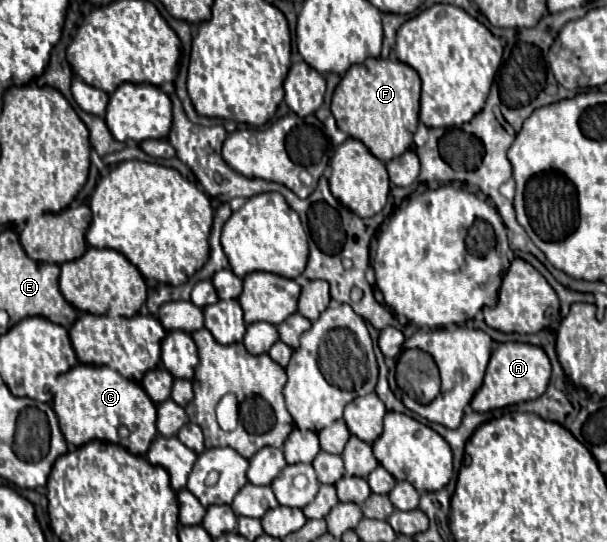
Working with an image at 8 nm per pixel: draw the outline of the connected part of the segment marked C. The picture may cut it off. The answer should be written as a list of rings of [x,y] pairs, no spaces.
[[[78,364],[58,376],[52,408],[60,420],[60,430],[68,444],[82,446],[90,440],[102,440],[126,448],[134,456],[144,456],[156,438],[157,408],[140,384],[124,380],[110,366]]]

